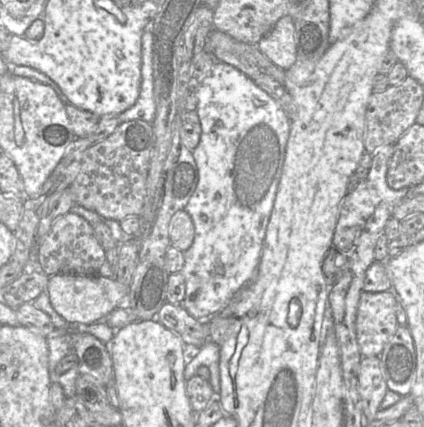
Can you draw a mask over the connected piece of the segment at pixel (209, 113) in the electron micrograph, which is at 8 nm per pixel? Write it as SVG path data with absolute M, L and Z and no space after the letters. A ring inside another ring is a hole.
M221 61L214 62L211 74L197 84L195 94L201 136L192 151L198 169L198 183L184 208L194 225L194 240L191 247L183 252L181 273L185 278L186 292L182 306L195 319L205 320L224 308L256 276L282 174L290 119L250 77Z

